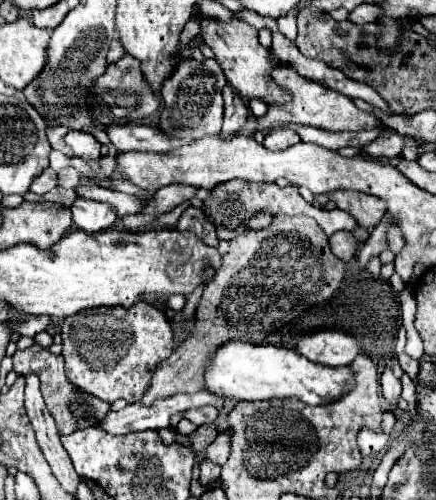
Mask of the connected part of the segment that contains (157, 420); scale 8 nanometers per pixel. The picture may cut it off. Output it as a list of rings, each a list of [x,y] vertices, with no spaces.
[[[199,391],[195,395],[173,395],[171,399],[161,399],[159,403],[153,403],[151,407],[147,405],[127,405],[125,409],[121,411],[109,411],[105,419],[101,419],[97,425],[97,429],[105,431],[105,433],[111,433],[111,435],[125,435],[125,433],[131,433],[131,431],[143,431],[143,429],[163,429],[163,427],[169,427],[169,417],[173,413],[181,413],[185,409],[191,409],[191,407],[203,407],[203,405],[215,405],[217,409],[223,407],[223,399],[215,399],[215,395],[207,393],[207,391]]]

